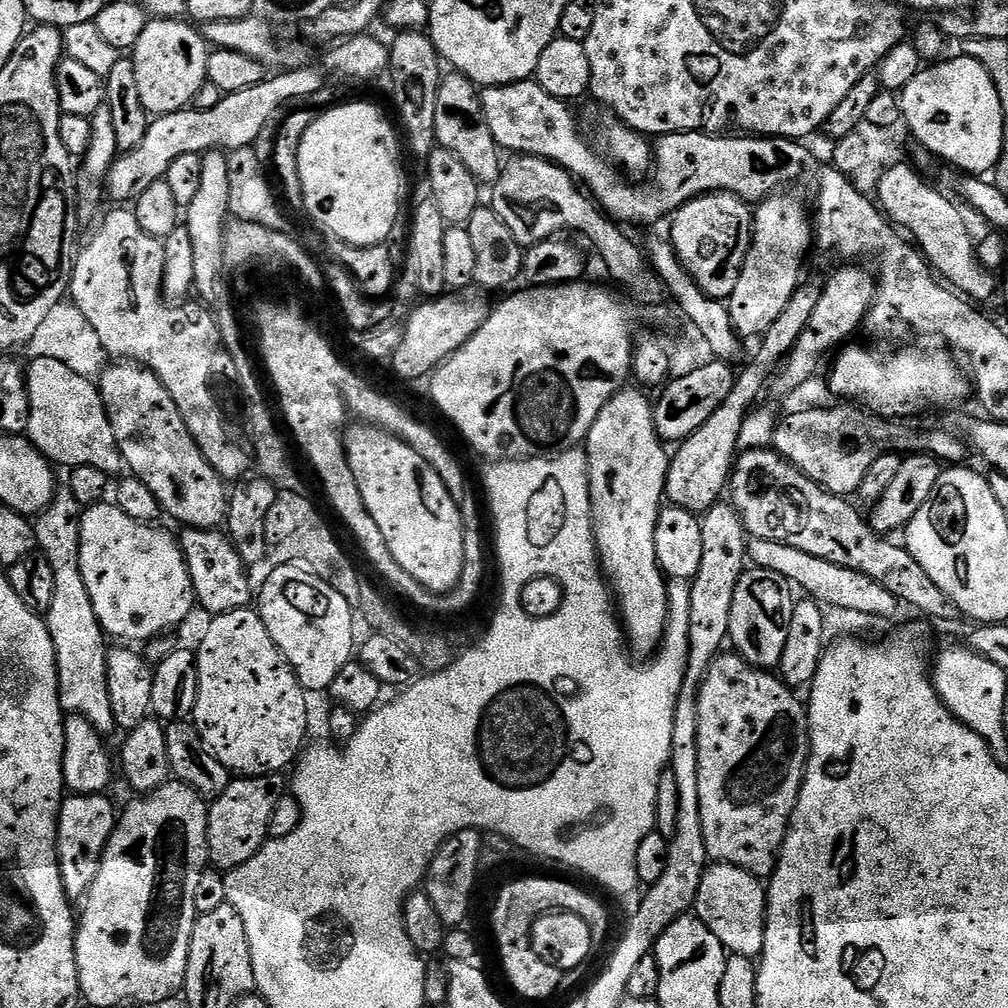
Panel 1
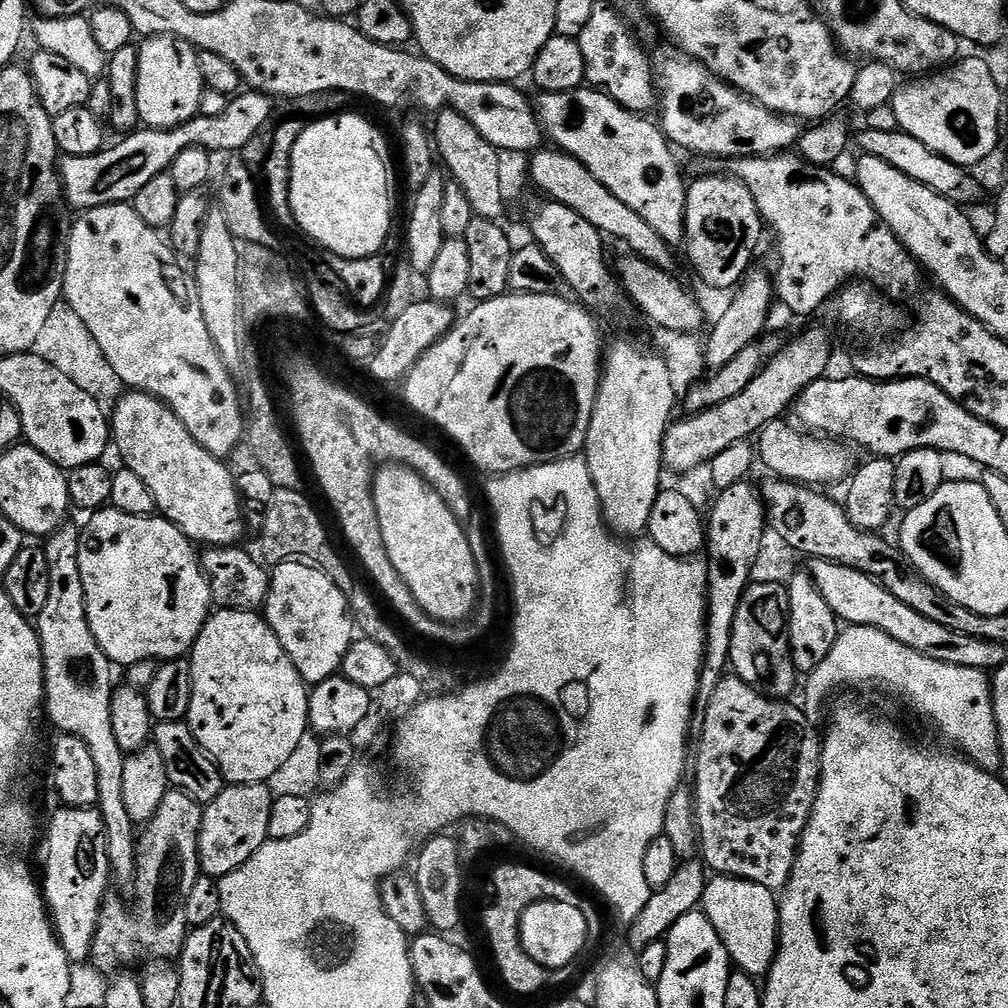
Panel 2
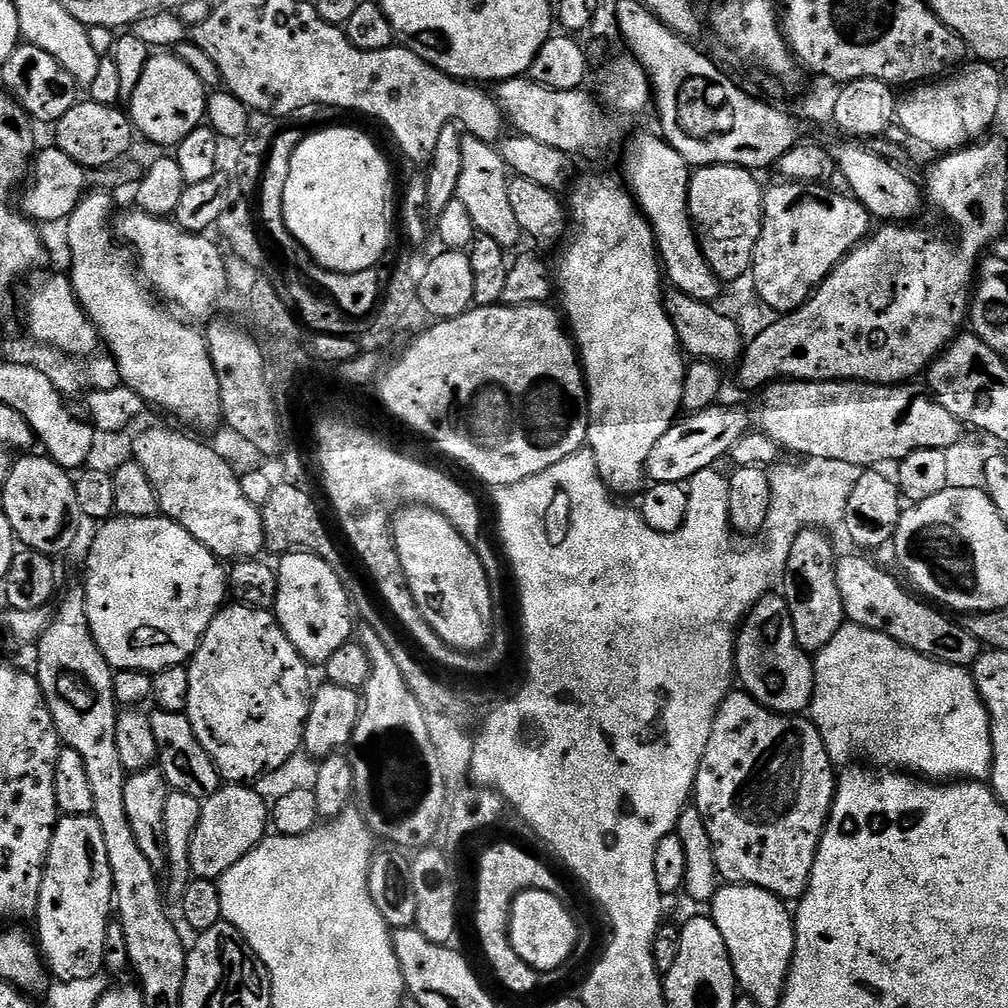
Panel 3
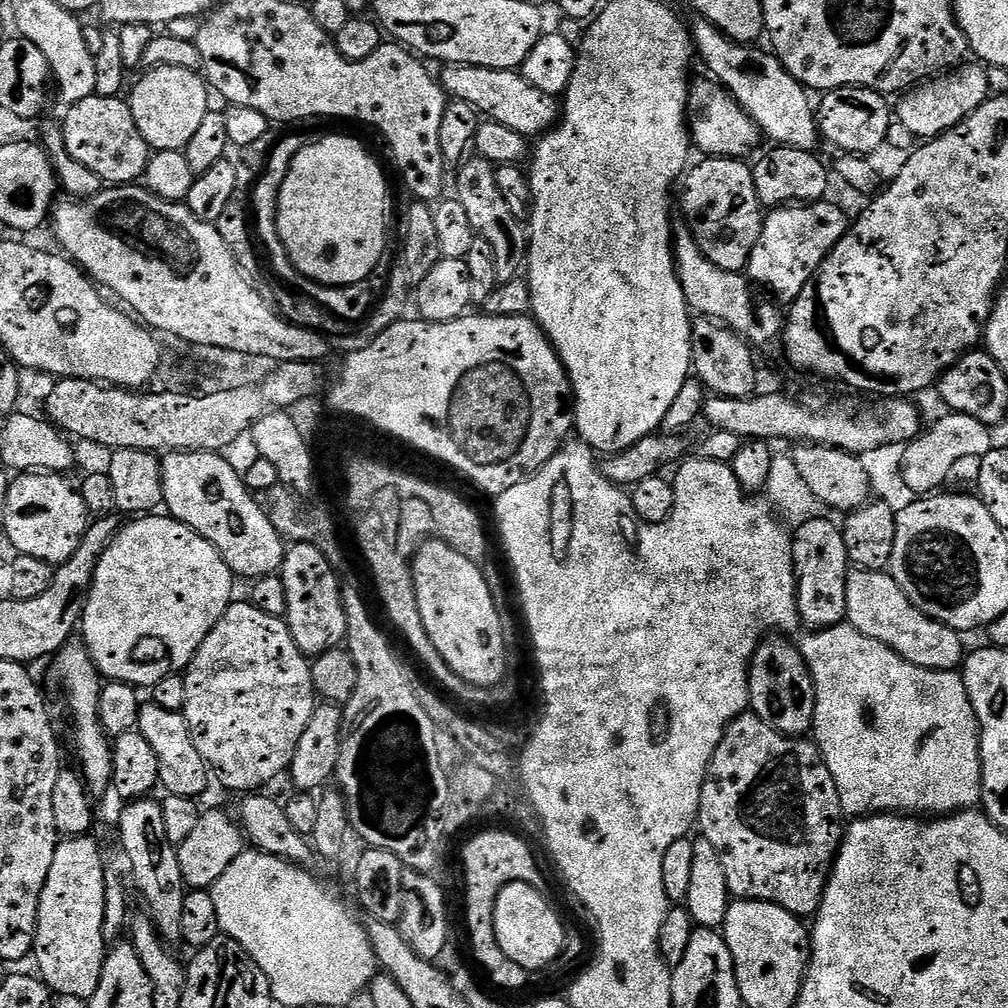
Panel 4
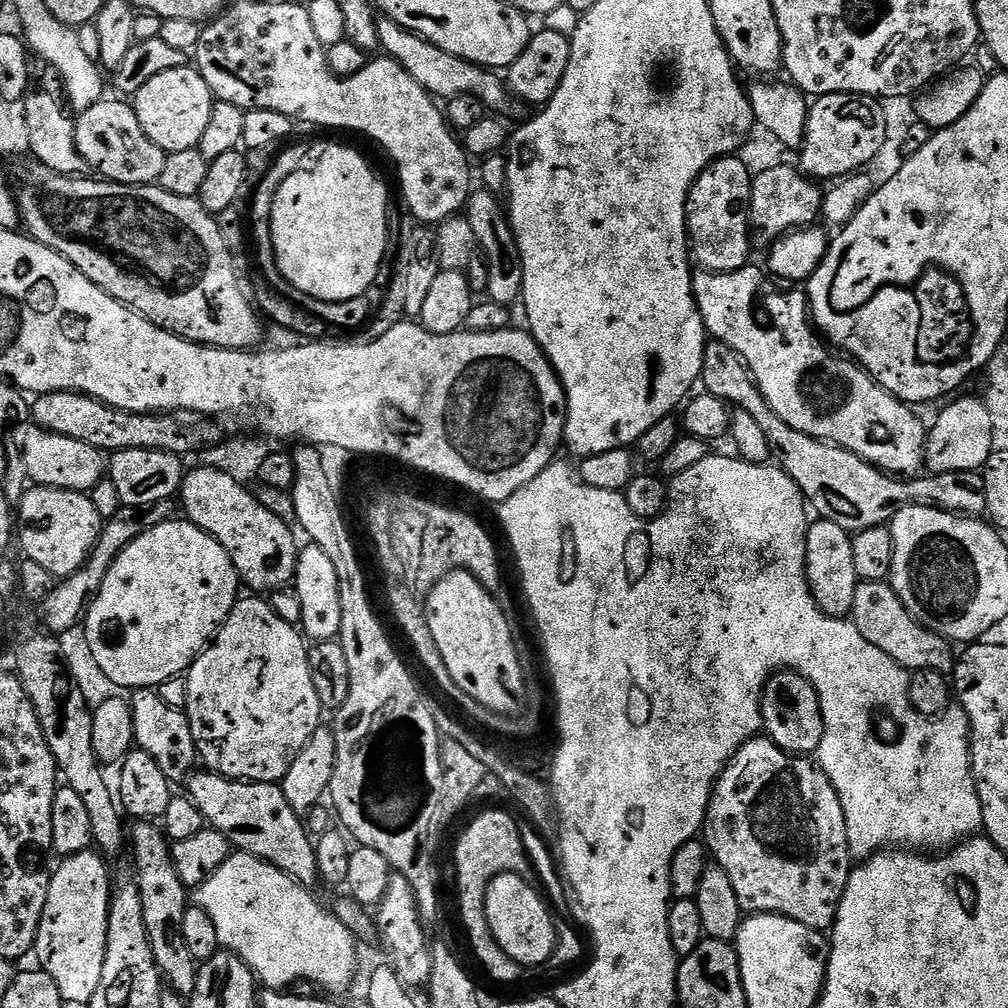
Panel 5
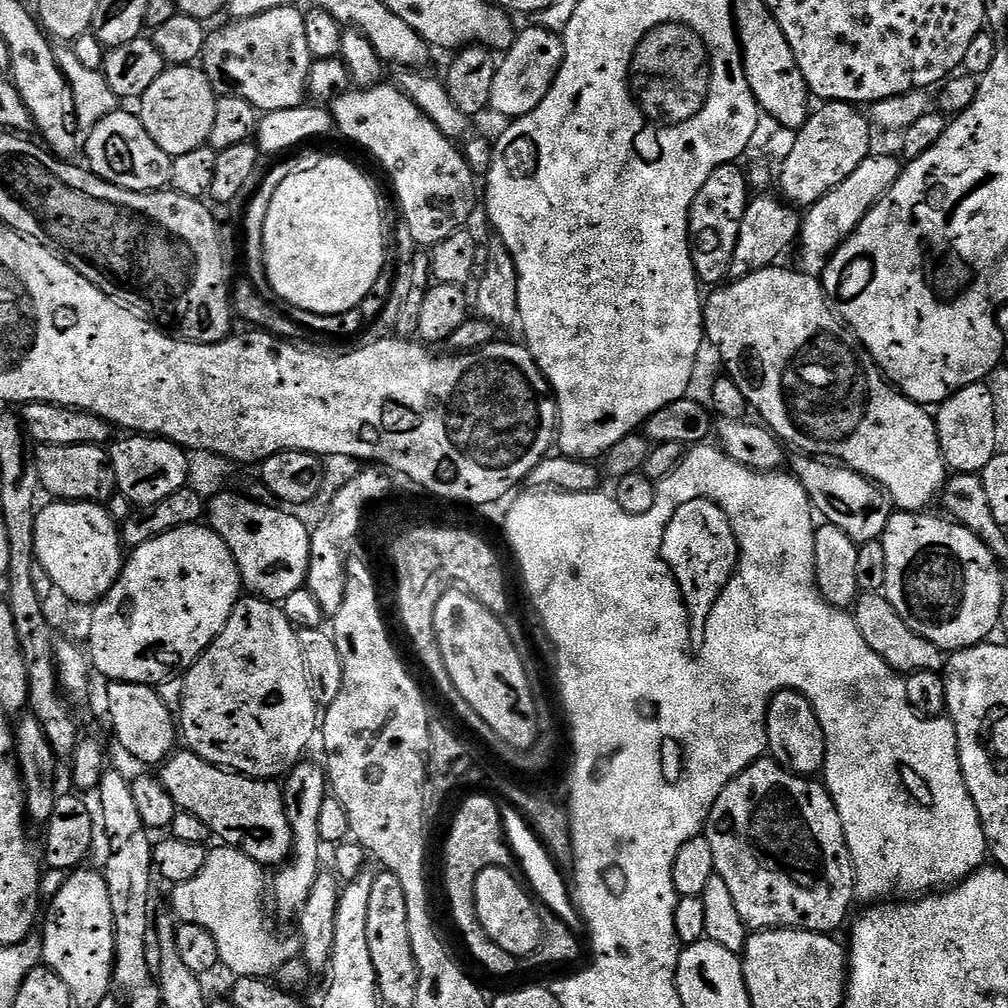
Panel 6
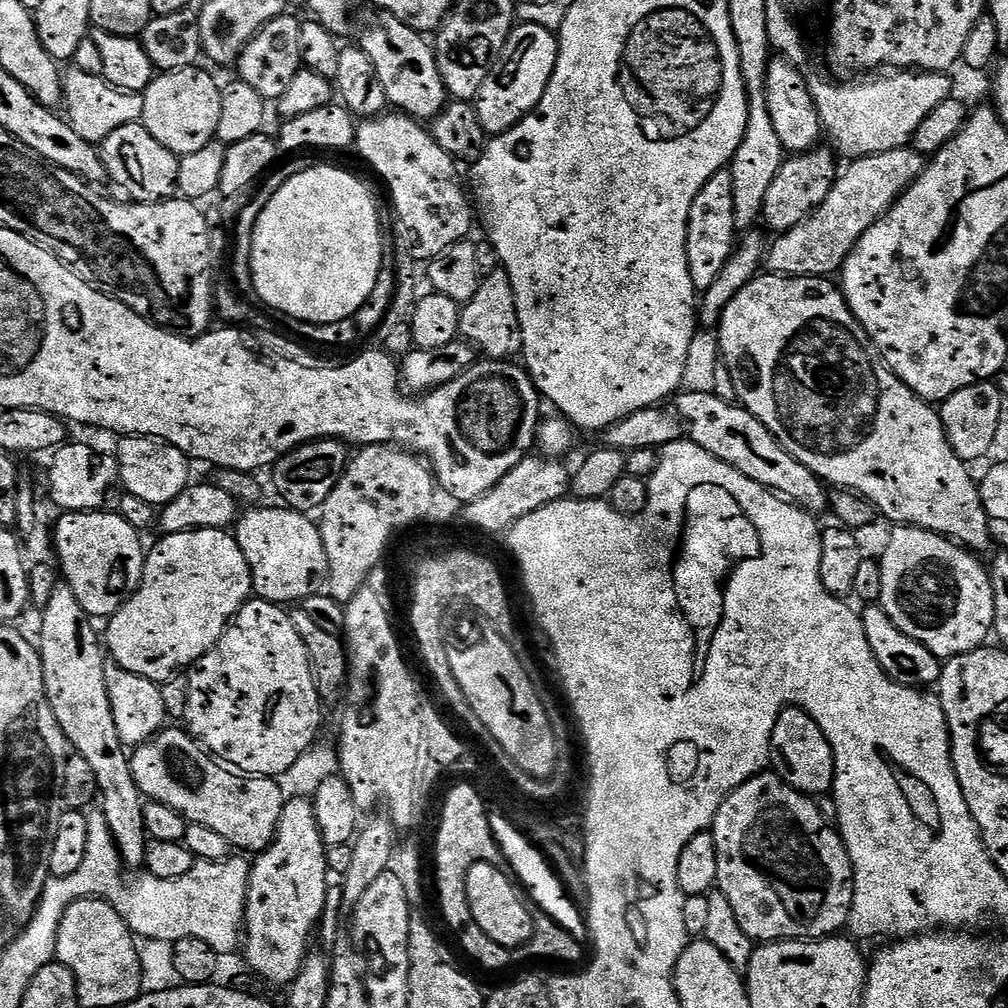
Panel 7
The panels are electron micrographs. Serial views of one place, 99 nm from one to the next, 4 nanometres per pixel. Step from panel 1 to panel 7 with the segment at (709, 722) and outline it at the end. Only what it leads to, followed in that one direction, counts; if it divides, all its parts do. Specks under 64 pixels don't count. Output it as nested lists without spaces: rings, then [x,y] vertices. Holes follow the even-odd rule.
[[[765,770],[757,776],[751,776],[742,786],[738,786],[718,806],[718,814],[714,818],[711,826],[711,834],[714,838],[714,846],[718,850],[718,878],[716,879],[718,891],[726,894],[726,899],[730,906],[734,906],[734,918],[742,925],[742,930],[753,942],[760,944],[772,944],[776,940],[822,940],[829,936],[835,936],[848,923],[848,915],[852,909],[852,895],[854,894],[854,882],[852,881],[852,863],[850,854],[844,845],[839,831],[835,827],[828,825],[826,817],[820,813],[820,808],[815,799],[811,796],[803,796],[798,790],[794,790],[786,784],[775,771]]]

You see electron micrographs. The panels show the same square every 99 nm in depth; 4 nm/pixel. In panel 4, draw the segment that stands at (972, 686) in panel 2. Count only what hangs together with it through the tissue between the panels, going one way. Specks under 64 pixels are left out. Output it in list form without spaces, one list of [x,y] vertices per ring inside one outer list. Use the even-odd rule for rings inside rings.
[[[847,622],[833,628],[812,630],[804,635],[808,636],[798,640],[798,647],[802,658],[808,664],[816,687],[816,713],[812,719],[814,743],[823,754],[826,766],[834,778],[845,817],[863,818],[873,814],[951,814],[975,809],[981,803],[980,723],[976,720],[966,682],[959,671],[933,672],[931,668],[914,666],[882,642],[866,638],[866,634],[862,634],[853,624]]]

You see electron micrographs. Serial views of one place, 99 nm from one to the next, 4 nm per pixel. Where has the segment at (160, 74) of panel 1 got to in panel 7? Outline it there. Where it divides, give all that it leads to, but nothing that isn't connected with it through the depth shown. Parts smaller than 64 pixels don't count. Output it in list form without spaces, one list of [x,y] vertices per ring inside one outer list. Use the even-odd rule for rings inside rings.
[[[200,66],[183,68],[177,72],[157,75],[149,88],[142,93],[144,98],[143,126],[178,157],[202,150],[206,142],[216,139],[218,118],[222,114],[221,85]]]

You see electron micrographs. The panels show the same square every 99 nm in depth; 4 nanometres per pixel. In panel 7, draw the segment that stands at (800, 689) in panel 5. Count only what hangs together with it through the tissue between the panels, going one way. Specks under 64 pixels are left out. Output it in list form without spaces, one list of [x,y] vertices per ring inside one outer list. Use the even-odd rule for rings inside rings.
[[[795,706],[783,708],[774,722],[772,742],[770,745],[770,764],[777,776],[803,796],[820,798],[823,792],[833,791],[837,783],[836,759],[832,753],[826,734],[814,722],[814,718],[802,708]]]

